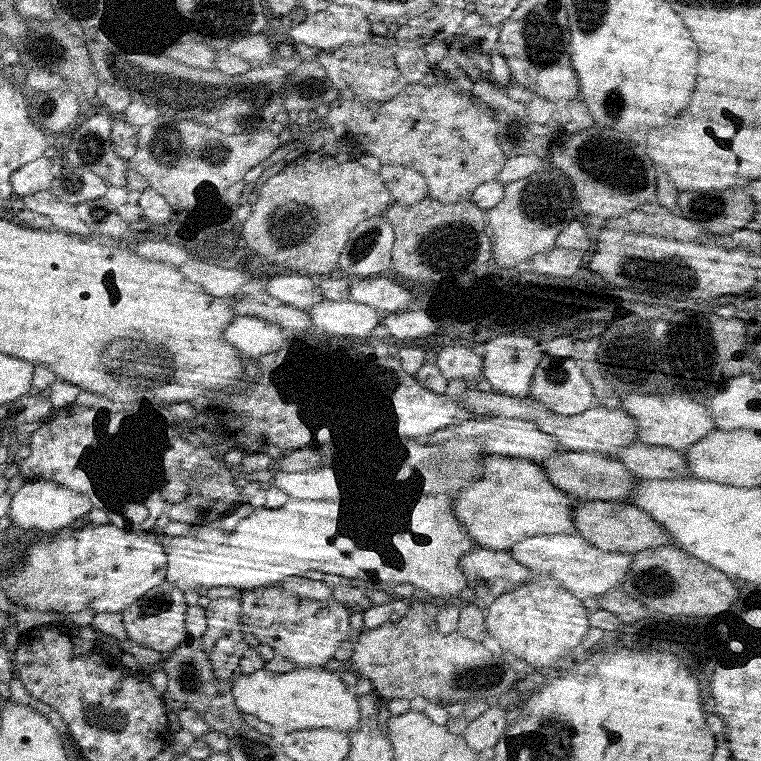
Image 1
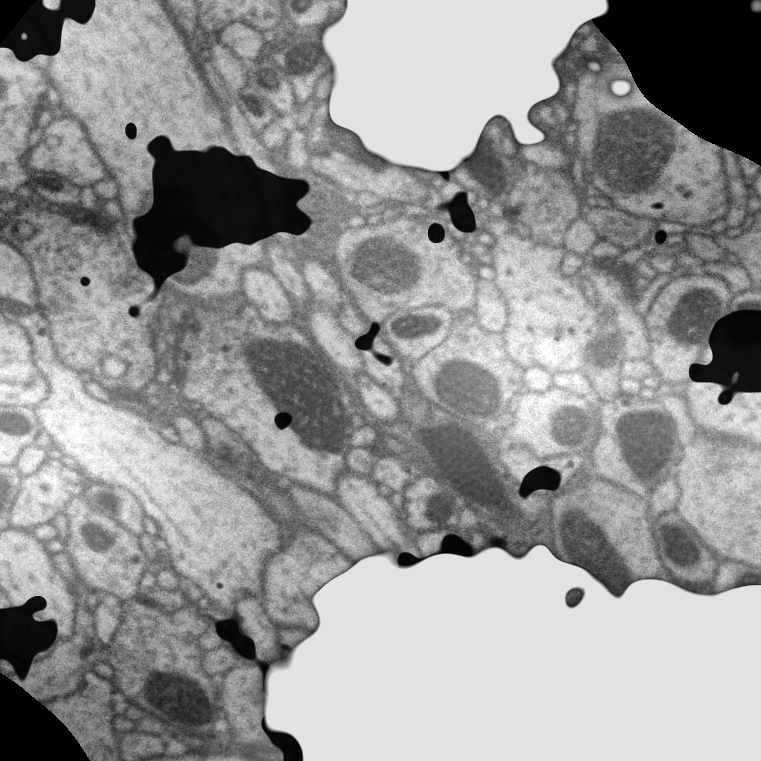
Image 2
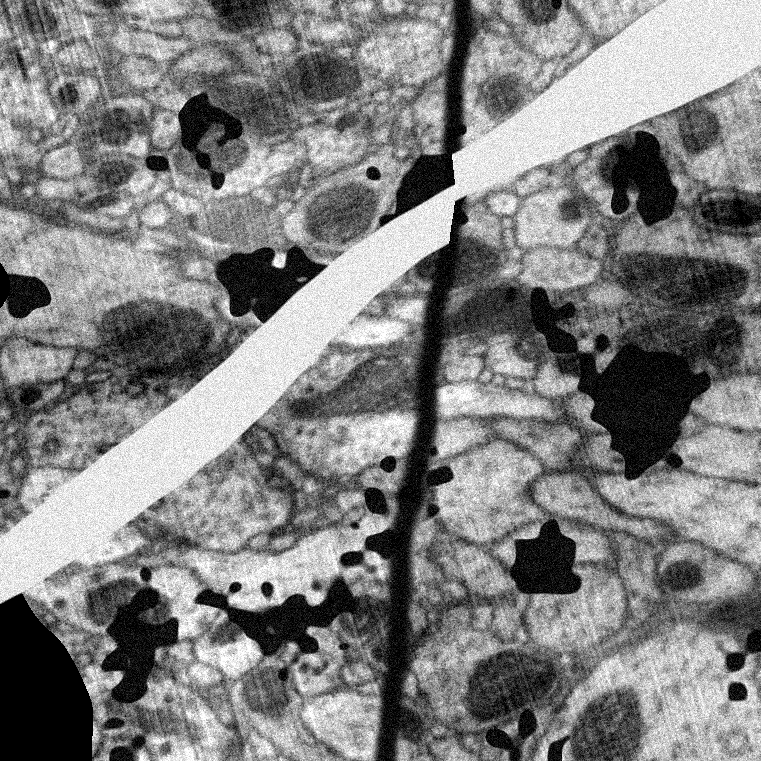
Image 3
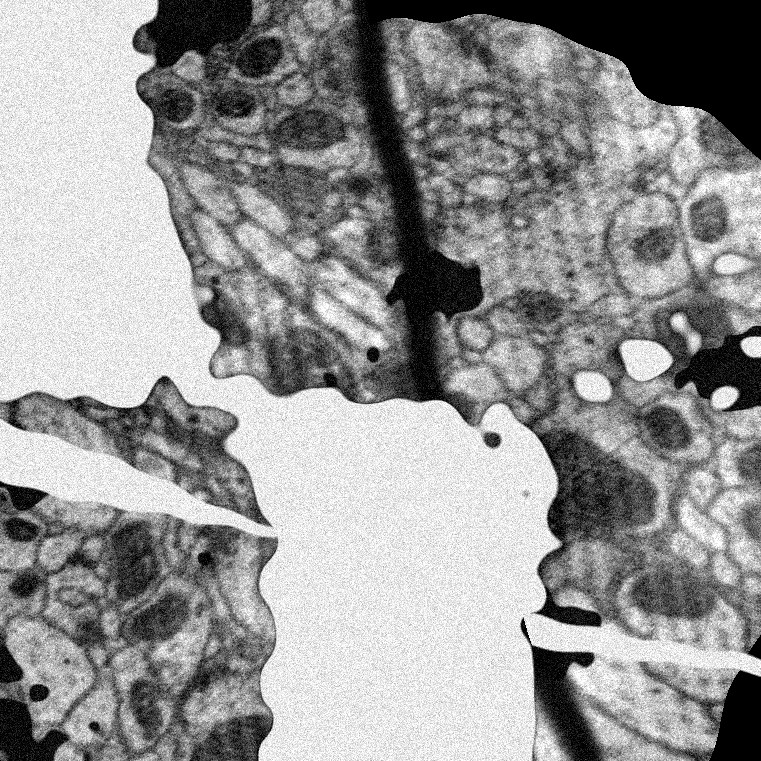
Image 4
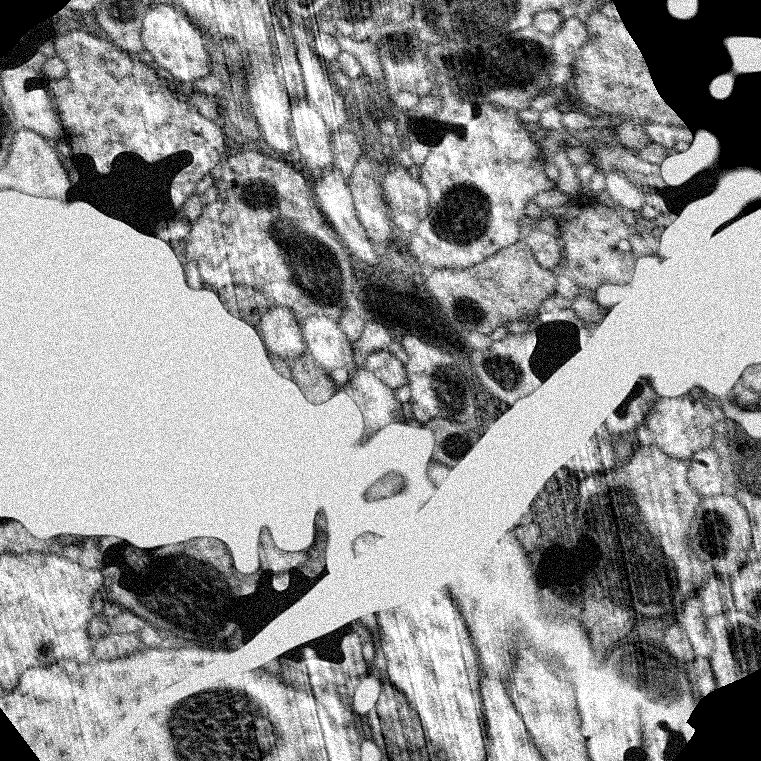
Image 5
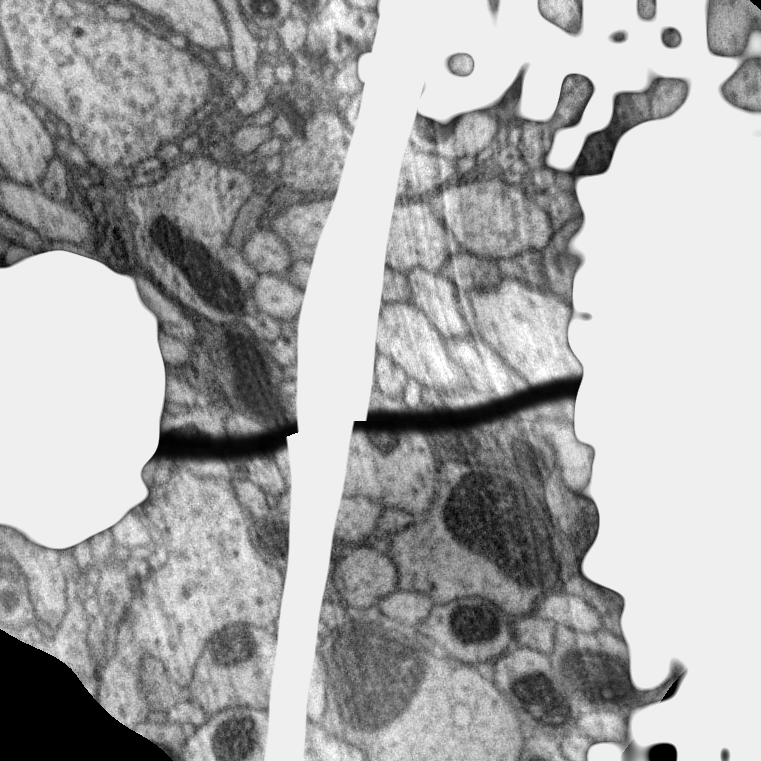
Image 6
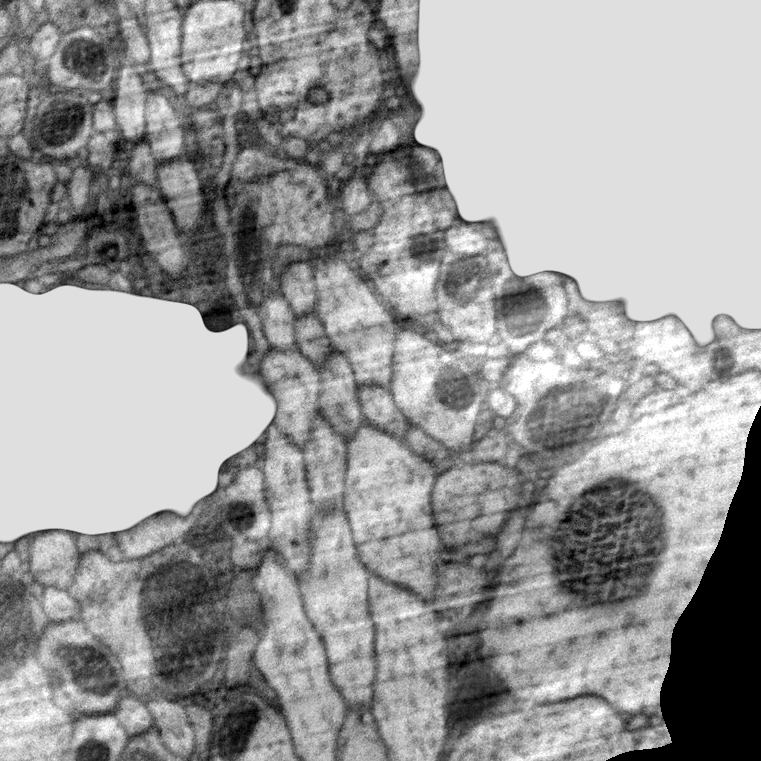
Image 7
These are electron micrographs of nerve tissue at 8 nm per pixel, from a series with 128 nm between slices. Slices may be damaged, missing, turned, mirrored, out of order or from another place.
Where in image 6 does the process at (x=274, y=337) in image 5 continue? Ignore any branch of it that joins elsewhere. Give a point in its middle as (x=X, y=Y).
(x=263, y=251)

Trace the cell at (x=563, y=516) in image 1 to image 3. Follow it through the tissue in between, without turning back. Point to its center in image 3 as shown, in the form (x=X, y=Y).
(x=483, y=494)

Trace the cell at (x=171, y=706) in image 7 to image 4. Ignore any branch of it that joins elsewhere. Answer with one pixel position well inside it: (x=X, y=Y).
(x=694, y=521)

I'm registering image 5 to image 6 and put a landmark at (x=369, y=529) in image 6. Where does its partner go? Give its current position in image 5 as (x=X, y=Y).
(x=635, y=413)

